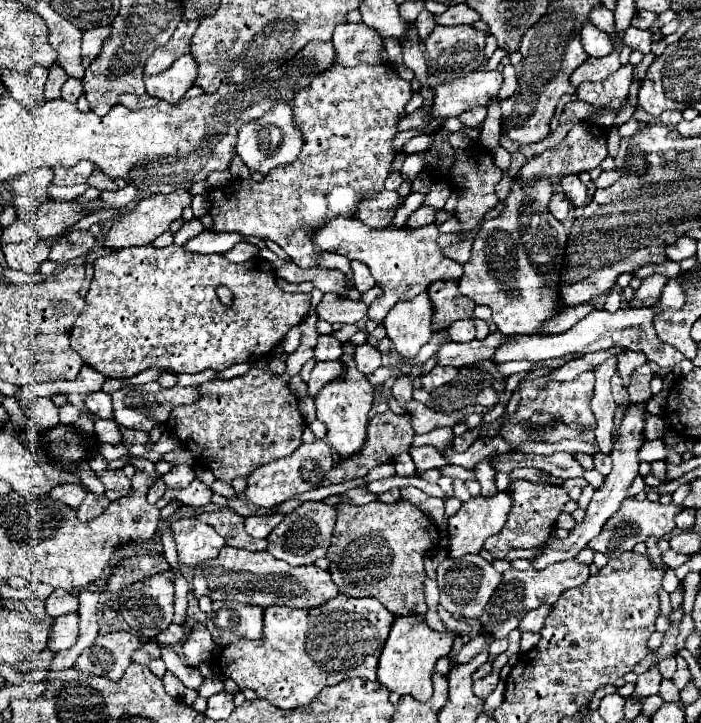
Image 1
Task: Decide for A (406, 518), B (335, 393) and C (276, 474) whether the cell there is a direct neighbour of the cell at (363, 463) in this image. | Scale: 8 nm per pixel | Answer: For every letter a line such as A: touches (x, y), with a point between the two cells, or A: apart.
A: apart
B: touches (363, 442)
C: touches (330, 469)

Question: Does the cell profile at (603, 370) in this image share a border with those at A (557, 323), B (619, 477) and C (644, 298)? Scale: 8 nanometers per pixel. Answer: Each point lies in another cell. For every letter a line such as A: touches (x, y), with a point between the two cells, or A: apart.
A: apart
B: touches (612, 441)
C: apart

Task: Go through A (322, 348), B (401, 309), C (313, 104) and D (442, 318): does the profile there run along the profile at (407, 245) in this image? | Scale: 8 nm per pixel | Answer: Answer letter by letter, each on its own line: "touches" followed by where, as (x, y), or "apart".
A: apart
B: touches (402, 300)
C: touches (329, 251)
D: touches (442, 280)

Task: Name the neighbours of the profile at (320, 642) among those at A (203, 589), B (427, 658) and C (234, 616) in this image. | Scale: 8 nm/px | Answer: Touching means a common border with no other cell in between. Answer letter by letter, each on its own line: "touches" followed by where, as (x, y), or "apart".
A: touches (301, 608)
B: touches (382, 648)
C: touches (247, 638)

